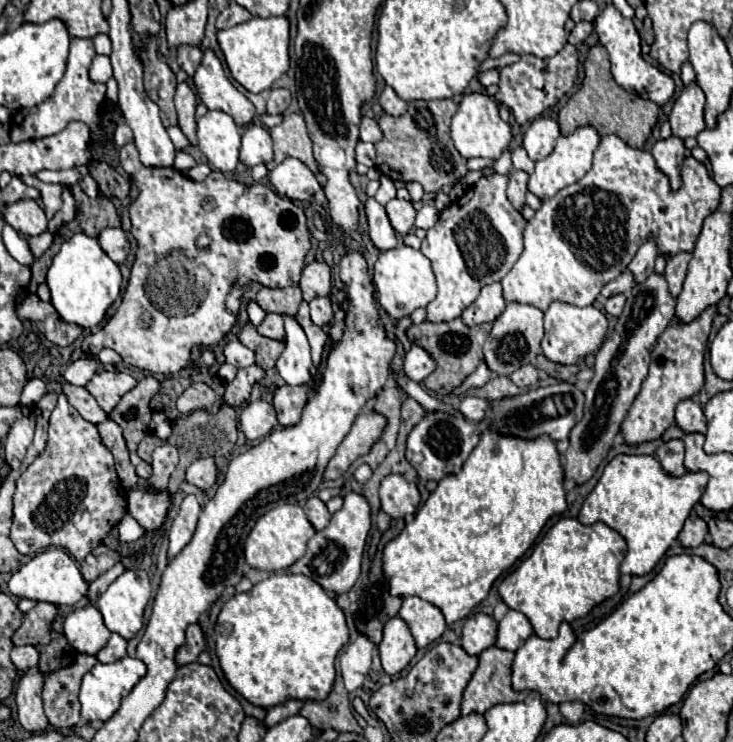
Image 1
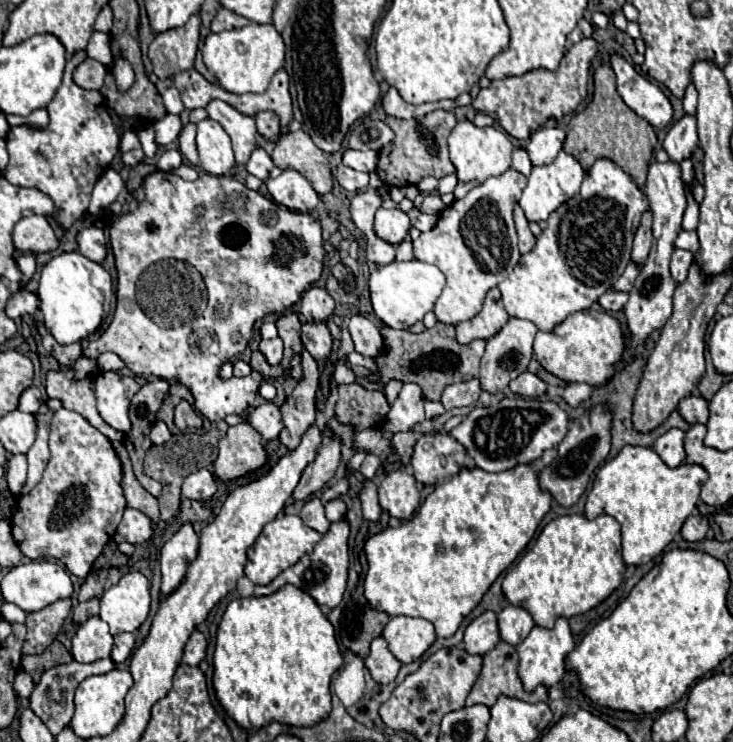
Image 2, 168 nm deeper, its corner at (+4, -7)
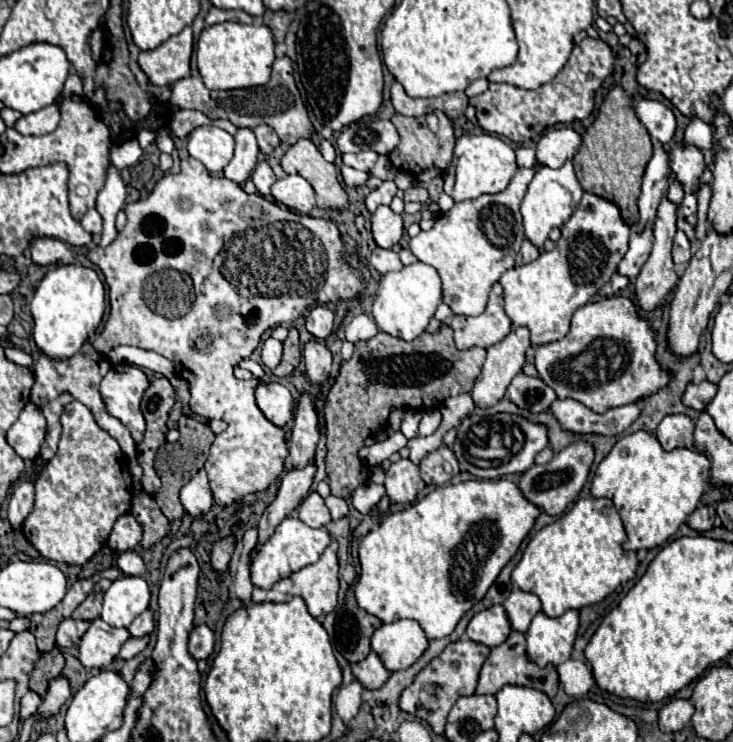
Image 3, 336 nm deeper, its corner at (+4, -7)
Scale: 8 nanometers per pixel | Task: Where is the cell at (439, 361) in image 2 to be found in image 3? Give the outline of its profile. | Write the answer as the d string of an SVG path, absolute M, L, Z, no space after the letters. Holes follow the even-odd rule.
M441 326L435 334L425 332L413 342L393 338L385 332L379 332L371 340L357 342L353 356L343 362L325 402L325 468L331 494L347 500L357 486L369 480L371 470L359 458L359 450L365 446L365 440L371 436L371 432L377 434L387 426L393 408L423 412L441 406L451 396L471 392L483 362L483 348L455 348L453 330L449 326Z

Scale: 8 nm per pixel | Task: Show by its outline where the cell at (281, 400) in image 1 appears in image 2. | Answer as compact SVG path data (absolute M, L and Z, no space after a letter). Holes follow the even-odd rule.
M303 348L303 370L305 378L295 386L291 400L293 406L281 406L285 428L279 434L279 440L285 448L297 448L305 430L315 422L315 392L319 386L319 366L311 354Z

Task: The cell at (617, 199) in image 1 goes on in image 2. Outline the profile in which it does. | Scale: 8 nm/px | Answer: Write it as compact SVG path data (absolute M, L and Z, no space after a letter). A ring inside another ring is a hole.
M599 158L589 168L579 194L551 212L547 228L541 230L541 234L535 238L533 250L523 254L513 272L499 284L507 314L531 320L539 330L553 330L553 326L563 322L567 316L591 308L591 304L597 302L599 296L603 296L617 282L629 264L633 236L645 210L649 210L649 200L633 182L633 178L613 160Z

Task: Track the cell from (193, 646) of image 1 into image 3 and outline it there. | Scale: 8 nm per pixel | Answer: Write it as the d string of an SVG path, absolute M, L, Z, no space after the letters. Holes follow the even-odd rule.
M205 624L195 626L191 636L189 636L189 652L195 660L207 658L213 652L213 644L215 644L215 636L213 630Z

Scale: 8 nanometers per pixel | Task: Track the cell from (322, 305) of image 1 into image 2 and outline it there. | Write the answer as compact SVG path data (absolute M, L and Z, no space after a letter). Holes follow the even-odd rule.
M305 322L301 328L301 340L303 340L303 346L311 352L311 356L317 362L323 362L329 358L333 338L325 322Z

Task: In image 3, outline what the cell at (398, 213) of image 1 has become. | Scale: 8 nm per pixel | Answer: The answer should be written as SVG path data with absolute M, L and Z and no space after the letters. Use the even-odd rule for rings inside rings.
M379 206L371 216L371 232L379 248L393 248L403 234L403 218L389 206Z

